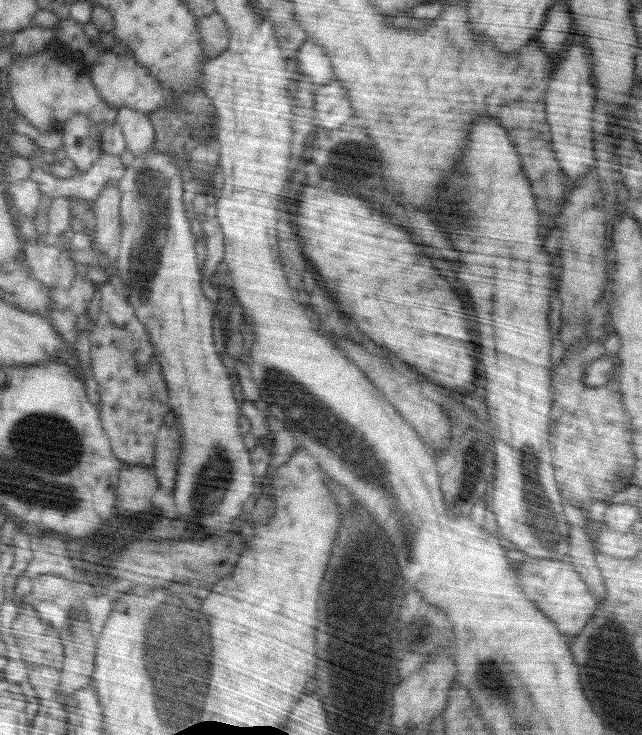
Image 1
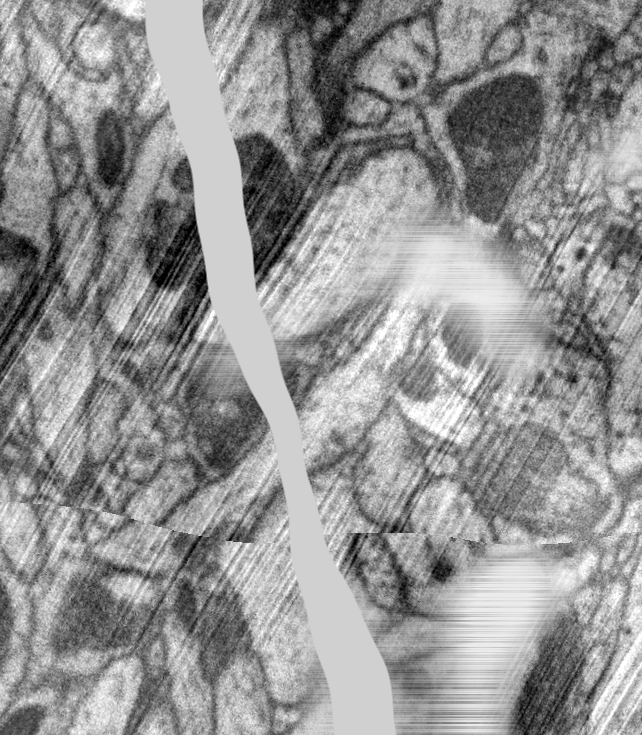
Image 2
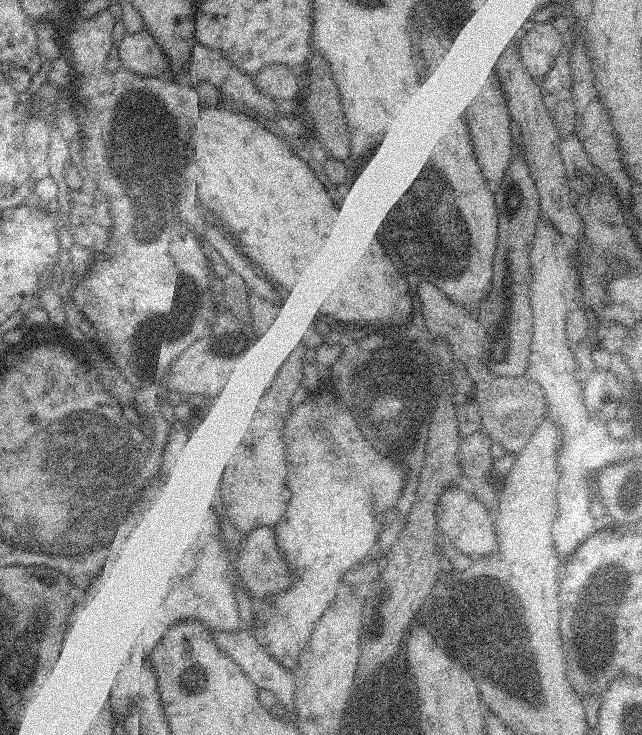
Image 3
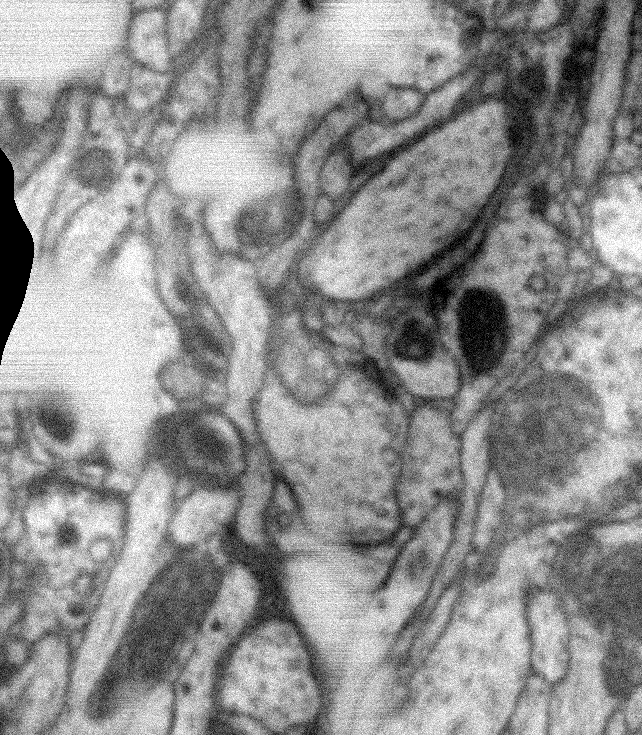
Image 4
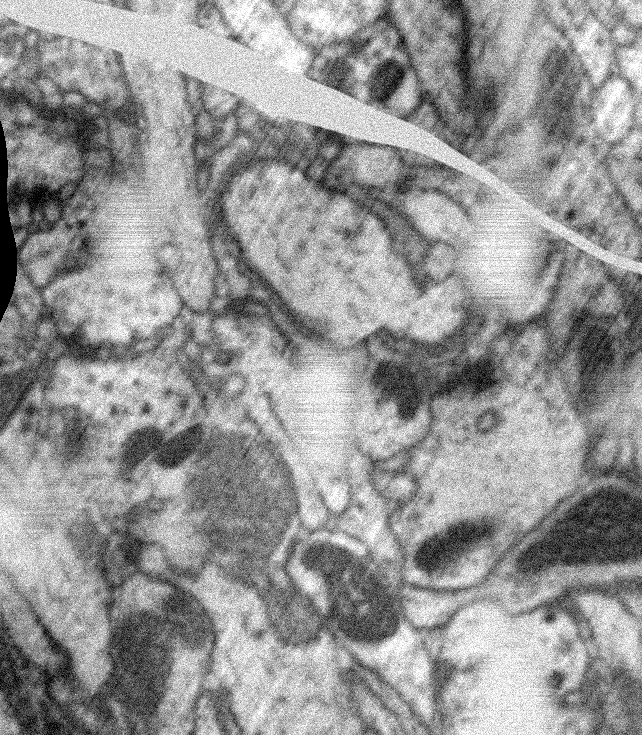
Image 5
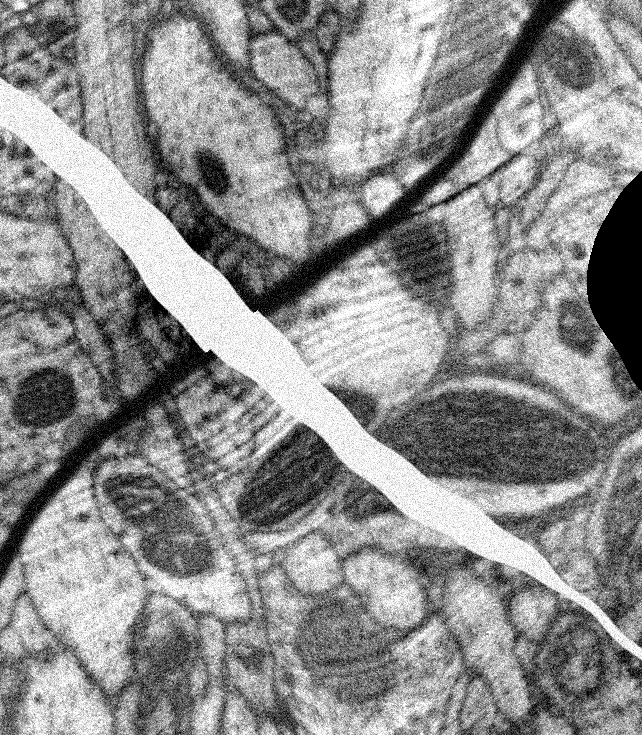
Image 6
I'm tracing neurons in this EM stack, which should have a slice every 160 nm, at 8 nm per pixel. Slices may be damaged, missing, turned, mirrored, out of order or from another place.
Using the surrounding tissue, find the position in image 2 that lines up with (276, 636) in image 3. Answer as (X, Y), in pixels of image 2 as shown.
(284, 643)

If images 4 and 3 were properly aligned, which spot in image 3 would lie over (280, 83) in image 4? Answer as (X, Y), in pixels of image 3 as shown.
(389, 73)

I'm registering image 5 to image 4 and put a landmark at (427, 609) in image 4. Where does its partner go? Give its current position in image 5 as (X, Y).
(356, 657)

